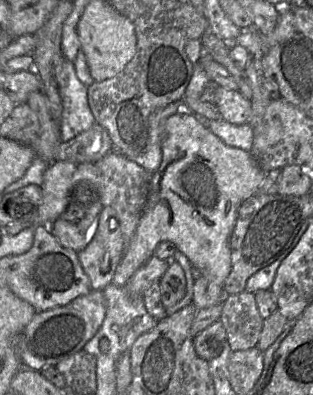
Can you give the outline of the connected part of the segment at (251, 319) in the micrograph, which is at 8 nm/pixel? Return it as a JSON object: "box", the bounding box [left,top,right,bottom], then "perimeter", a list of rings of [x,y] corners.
{"box":[220,293,263,352],"perimeter":[[[254,293],[225,295],[220,317],[233,352],[256,347],[263,327]]]}

